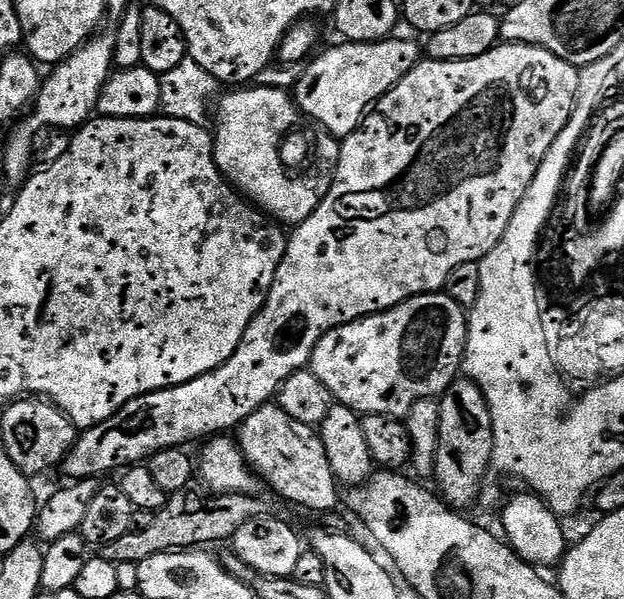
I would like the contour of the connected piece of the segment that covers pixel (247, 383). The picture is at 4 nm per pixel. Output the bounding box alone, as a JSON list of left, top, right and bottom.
[62,42,579,481]

